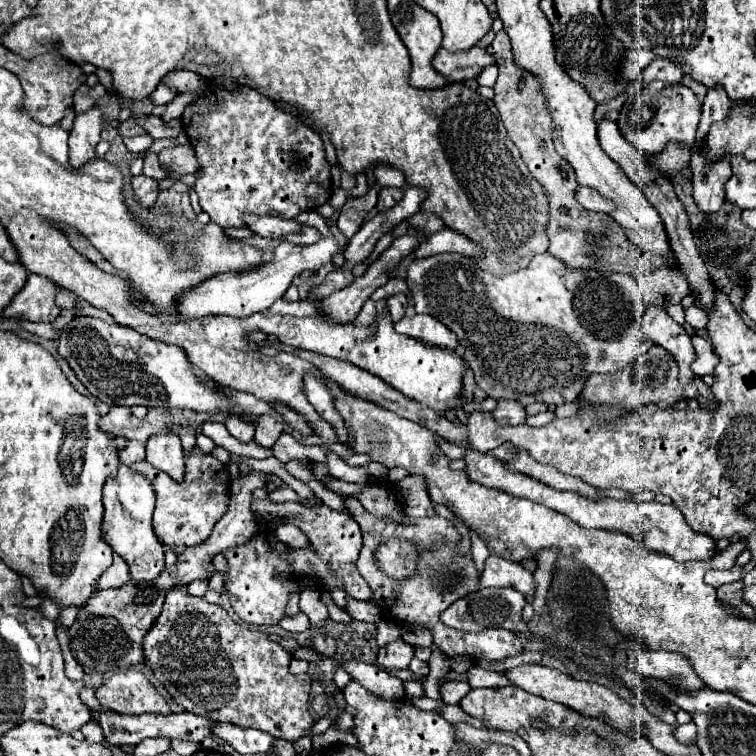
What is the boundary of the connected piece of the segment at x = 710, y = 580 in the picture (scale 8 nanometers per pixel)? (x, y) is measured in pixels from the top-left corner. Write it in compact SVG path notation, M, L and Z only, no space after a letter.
M736 565L736 567L732 567L732 569L728 570L711 569L706 573L704 581L706 581L708 585L712 585L712 587L720 587L720 585L724 585L724 583L738 581L740 577L742 577L742 567Z

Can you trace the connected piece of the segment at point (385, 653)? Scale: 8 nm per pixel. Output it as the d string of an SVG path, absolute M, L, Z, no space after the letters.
M396 641L396 643L390 643L388 647L382 647L378 651L378 659L376 661L386 671L394 671L394 669L408 669L412 657L414 657L412 645L408 645L406 641Z

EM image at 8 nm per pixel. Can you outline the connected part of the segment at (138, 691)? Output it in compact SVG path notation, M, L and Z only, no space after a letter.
M134 669L116 673L96 689L96 699L102 707L114 713L156 713L168 715L168 701L148 683L148 679Z

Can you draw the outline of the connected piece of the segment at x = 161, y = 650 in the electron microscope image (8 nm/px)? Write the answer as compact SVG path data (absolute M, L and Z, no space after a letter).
M174 587L166 601L164 601L164 609L160 613L160 617L156 619L156 623L152 625L152 629L146 633L144 641L142 641L142 649L144 649L144 663L154 671L156 679L168 689L168 693L172 695L172 699L184 709L184 711L190 711L190 713L196 713L200 717L208 717L212 721L228 721L228 723L234 723L234 725L240 725L240 727L252 727L252 729L260 729L264 733L270 733L272 737L276 739L286 739L286 741L296 741L300 737L306 737L310 735L312 727L314 727L314 717L310 715L308 711L308 695L310 695L310 675L292 675L288 671L288 665L292 661L292 655L288 651L284 651L278 643L270 641L268 639L268 633L264 631L256 631L256 629L246 629L238 623L232 621L232 617L218 605L212 605L208 603L204 597L192 597L186 593L186 587Z

